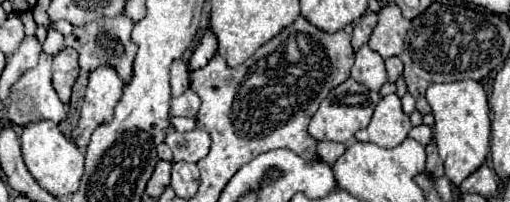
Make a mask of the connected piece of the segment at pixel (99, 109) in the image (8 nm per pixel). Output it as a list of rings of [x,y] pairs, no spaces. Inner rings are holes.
[[[108,64],[98,66],[90,72],[86,98],[80,112],[80,124],[72,132],[78,148],[88,146],[94,128],[104,122],[110,122],[110,118],[114,116],[114,106],[122,96],[122,86],[122,78]]]

